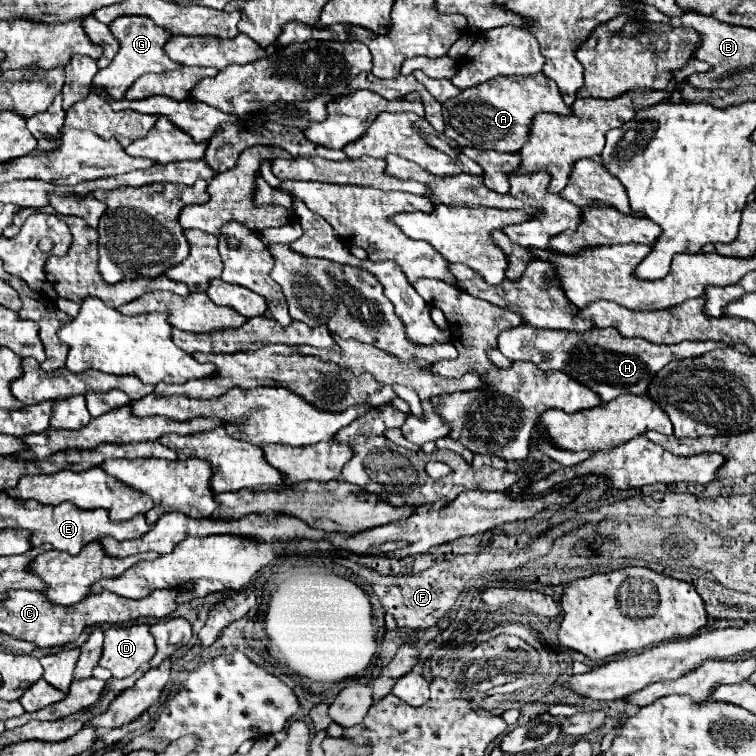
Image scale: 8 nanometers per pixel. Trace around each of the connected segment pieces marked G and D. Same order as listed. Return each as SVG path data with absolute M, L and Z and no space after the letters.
M122 16L110 24L110 32L114 32L114 36L120 44L120 50L114 56L114 60L110 62L110 66L104 70L98 70L98 74L94 76L94 80L90 84L90 92L94 92L94 94L104 92L110 100L120 100L138 76L142 76L146 72L166 72L166 70L174 70L180 66L178 62L172 62L162 50L164 42L170 38L170 34L164 28L156 28L156 24L148 18Z
M148 624L108 628L104 632L106 638L100 666L108 668L114 678L126 678L144 662L150 662L156 654L156 644L148 628Z

